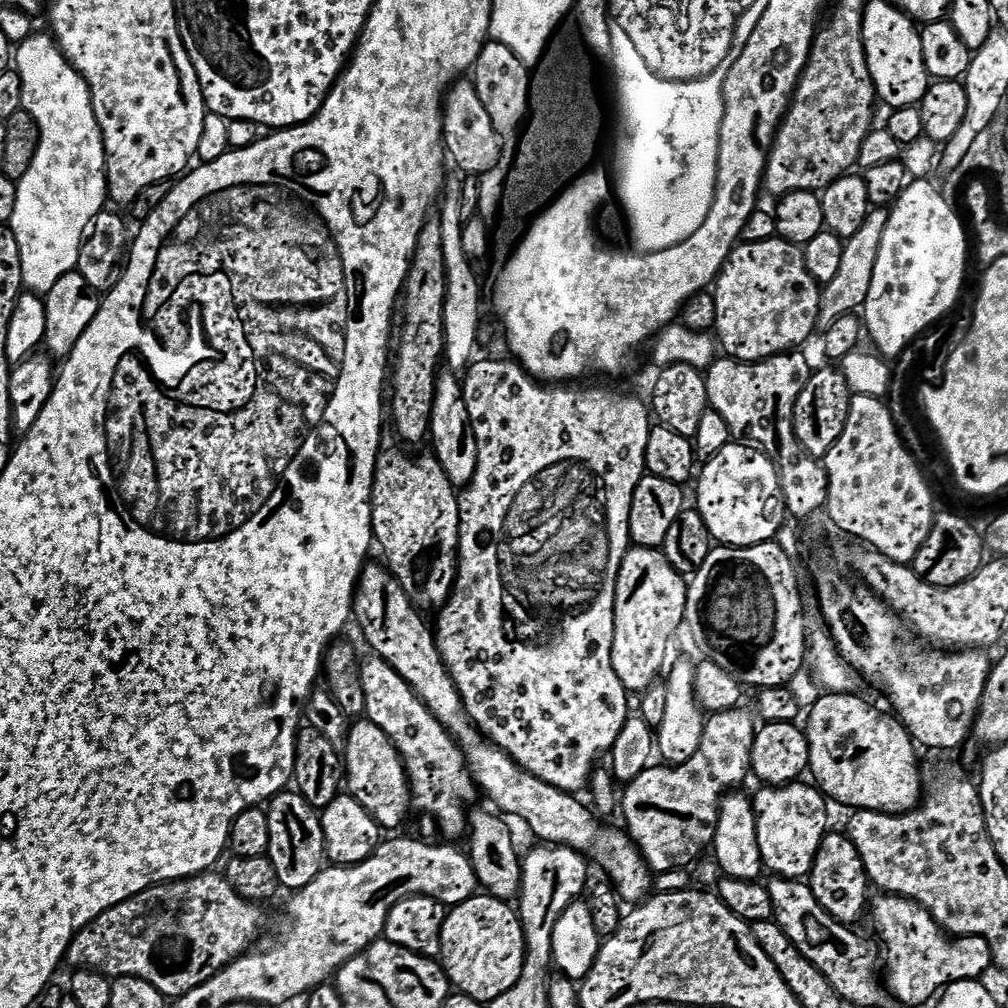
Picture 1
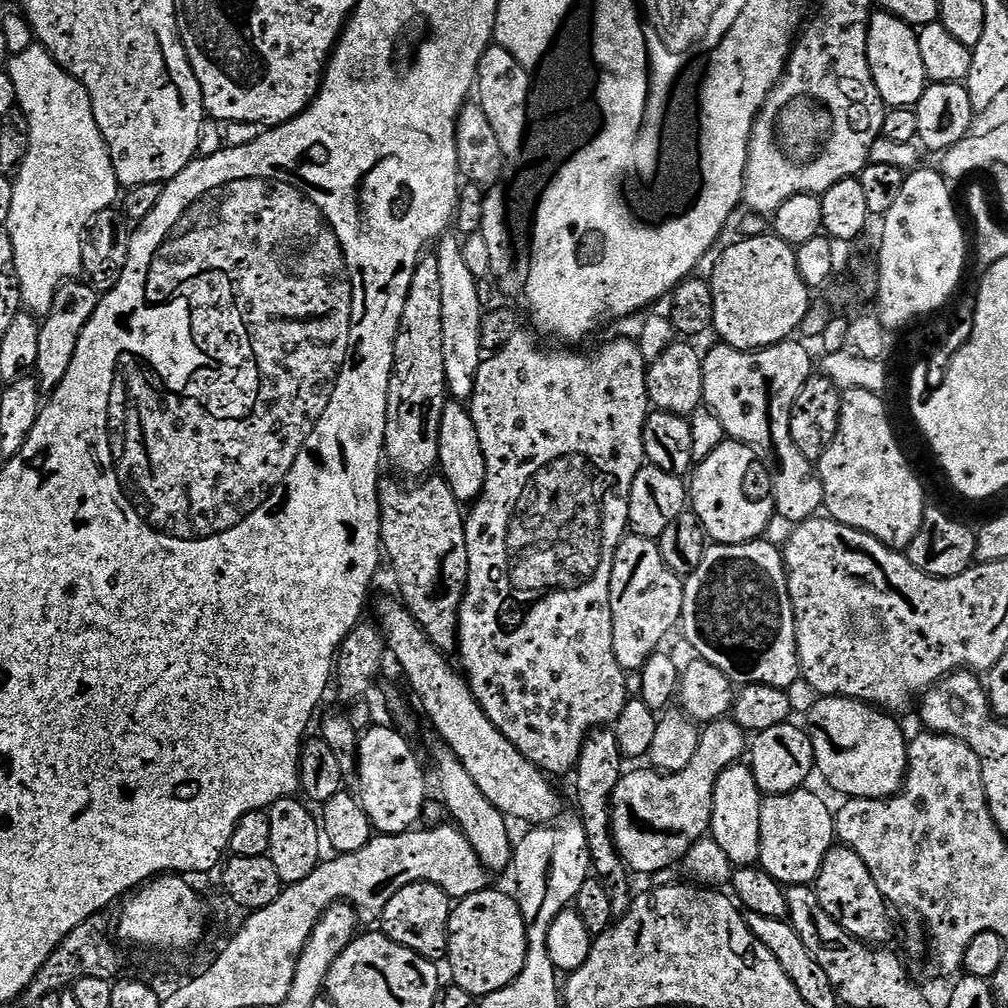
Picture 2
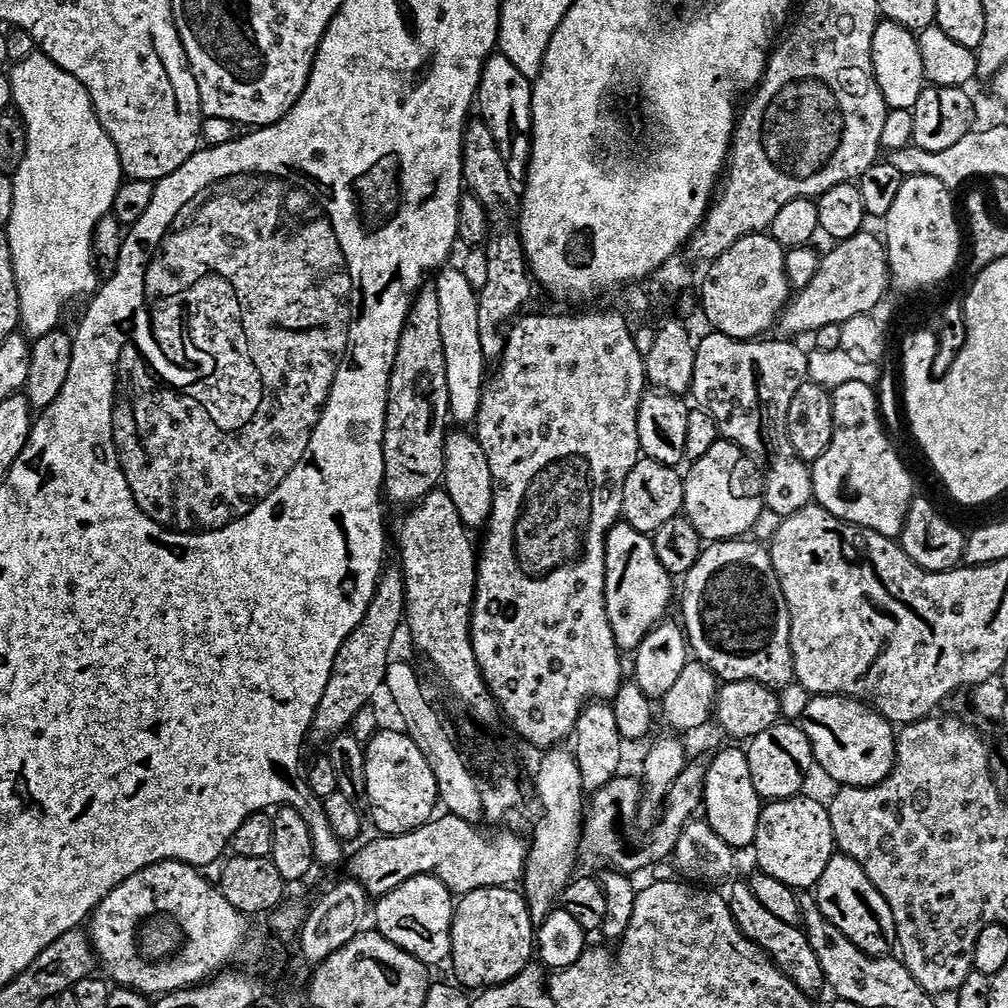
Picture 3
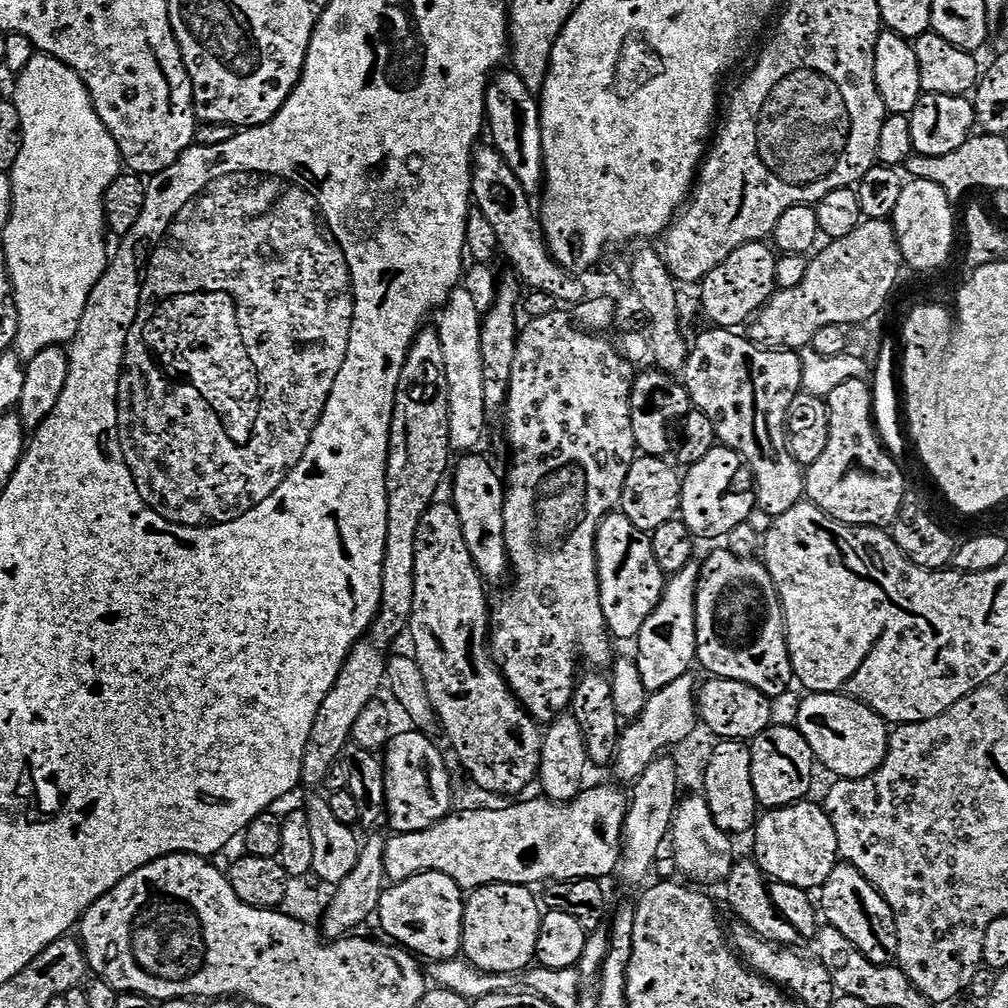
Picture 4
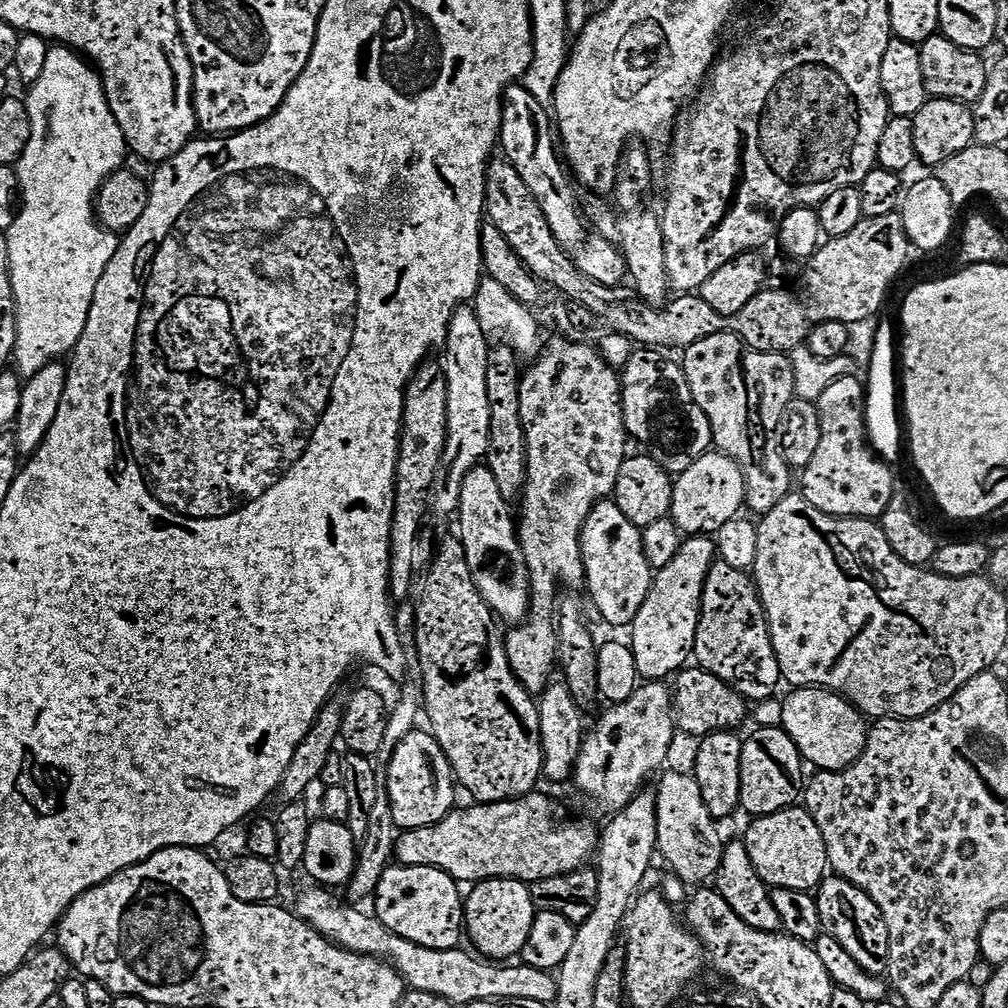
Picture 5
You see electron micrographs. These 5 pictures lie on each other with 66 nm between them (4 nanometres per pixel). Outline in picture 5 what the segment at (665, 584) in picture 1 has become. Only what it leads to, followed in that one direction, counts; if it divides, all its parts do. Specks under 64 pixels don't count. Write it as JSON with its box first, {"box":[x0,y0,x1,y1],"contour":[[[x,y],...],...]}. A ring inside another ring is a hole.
{"box":[580,499,654,627],"contour":[[[611,499],[597,502],[580,531],[586,585],[601,616],[612,626],[629,627],[651,592],[654,569],[644,553],[644,533]]]}

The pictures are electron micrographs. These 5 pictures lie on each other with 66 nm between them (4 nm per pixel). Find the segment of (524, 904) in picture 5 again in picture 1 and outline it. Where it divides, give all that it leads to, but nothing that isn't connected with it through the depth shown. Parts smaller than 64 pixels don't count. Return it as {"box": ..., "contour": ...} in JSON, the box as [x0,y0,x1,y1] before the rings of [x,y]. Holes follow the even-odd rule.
{"box":[439,894,524,1006],"contour":[[[477,894],[455,905],[444,917],[439,954],[444,974],[457,993],[469,996],[481,1006],[491,1005],[522,978],[524,954],[520,914],[507,900]]]}

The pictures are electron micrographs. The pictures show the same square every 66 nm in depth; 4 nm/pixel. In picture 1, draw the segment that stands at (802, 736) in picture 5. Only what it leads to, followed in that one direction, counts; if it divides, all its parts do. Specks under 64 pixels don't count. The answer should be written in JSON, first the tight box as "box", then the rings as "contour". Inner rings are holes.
{"box":[807,694,922,812],"contour":[[[824,694],[807,713],[808,767],[820,792],[851,810],[910,812],[922,800],[917,745],[895,715],[871,708],[860,694]]]}

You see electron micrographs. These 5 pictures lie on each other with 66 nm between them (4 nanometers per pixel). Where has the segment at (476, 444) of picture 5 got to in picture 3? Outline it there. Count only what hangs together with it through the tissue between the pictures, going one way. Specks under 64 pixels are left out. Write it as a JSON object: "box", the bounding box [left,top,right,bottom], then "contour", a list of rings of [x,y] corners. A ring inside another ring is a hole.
{"box":[434,267,488,426],"contour":[[[445,267],[439,273],[440,280],[437,279],[434,285],[438,289],[440,298],[440,325],[444,340],[450,413],[455,423],[458,421],[462,426],[468,426],[475,423],[480,413],[481,400],[486,387],[488,361],[480,344],[479,293],[468,282],[463,269],[452,267]]]}

